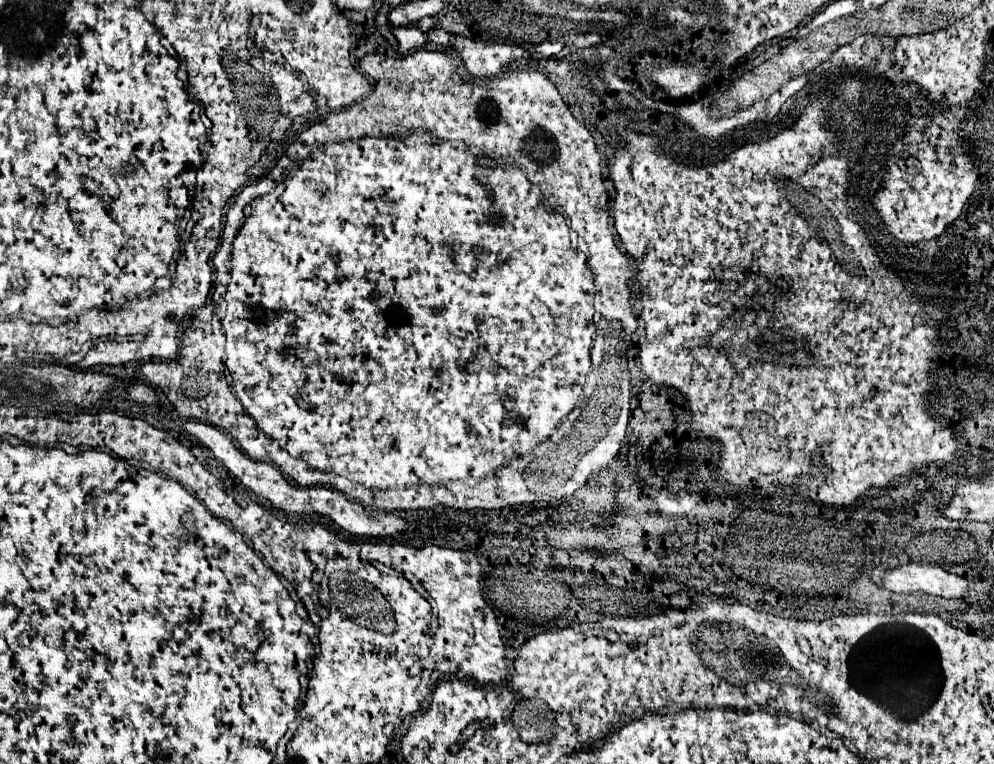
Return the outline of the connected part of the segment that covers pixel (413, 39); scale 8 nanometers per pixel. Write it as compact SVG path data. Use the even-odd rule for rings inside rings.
M397 26L393 28L393 34L399 42L397 50L401 54L407 54L413 48L421 48L425 44L425 32L421 32L417 26Z

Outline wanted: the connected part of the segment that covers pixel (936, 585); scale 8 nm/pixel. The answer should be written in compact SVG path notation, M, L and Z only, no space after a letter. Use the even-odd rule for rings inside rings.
M903 564L883 574L883 586L897 594L933 594L947 600L963 598L967 580L933 564Z

